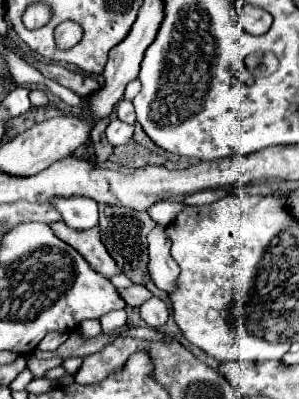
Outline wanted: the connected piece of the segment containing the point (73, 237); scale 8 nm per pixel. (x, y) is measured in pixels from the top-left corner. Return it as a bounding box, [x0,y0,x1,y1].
[49,222,119,278]

